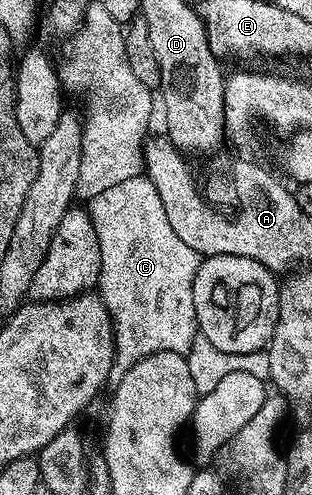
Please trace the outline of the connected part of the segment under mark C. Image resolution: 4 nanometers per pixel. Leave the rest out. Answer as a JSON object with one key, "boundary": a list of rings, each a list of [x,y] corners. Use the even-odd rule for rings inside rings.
{"boundary":[[[133,181],[122,185],[113,185],[110,189],[104,190],[103,193],[98,193],[98,197],[87,200],[86,210],[88,216],[92,218],[94,233],[98,233],[98,249],[102,249],[102,269],[100,270],[98,294],[112,318],[112,332],[116,338],[115,370],[120,373],[129,371],[131,367],[138,365],[138,361],[163,351],[185,356],[191,347],[191,342],[198,334],[196,310],[194,309],[194,277],[200,268],[202,256],[194,249],[190,249],[190,245],[186,245],[178,237],[178,233],[174,233],[174,229],[170,229],[170,221],[166,221],[166,209],[162,209],[162,197],[158,197],[158,189],[154,189],[154,185],[147,181]]]}

